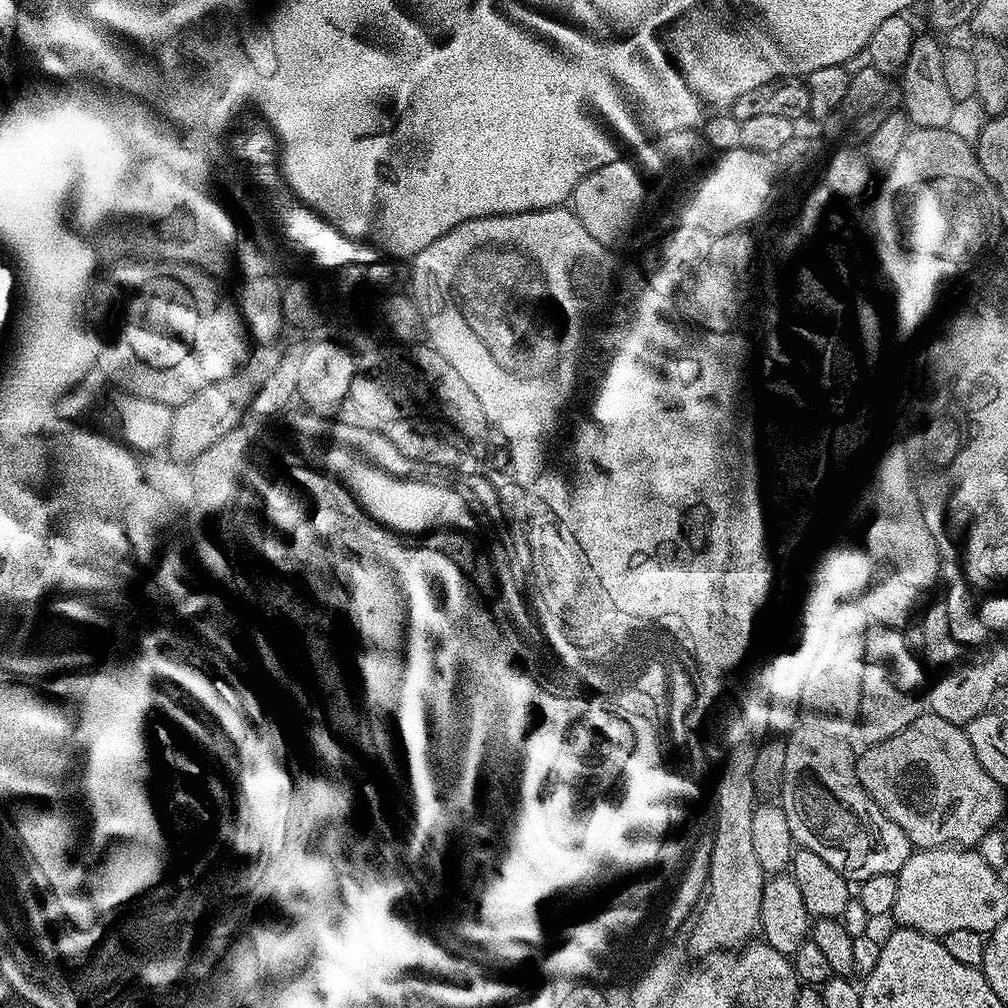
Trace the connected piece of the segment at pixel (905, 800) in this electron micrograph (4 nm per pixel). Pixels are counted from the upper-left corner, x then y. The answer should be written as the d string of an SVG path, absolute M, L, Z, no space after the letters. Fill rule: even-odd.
M931 710L910 722L910 726L906 726L906 730L894 738L865 749L864 756L862 752L856 766L862 786L884 811L886 818L902 826L913 849L949 846L972 848L979 845L981 838L993 831L1004 816L1006 789L998 786L998 782L994 782L994 778L982 770L982 762L978 762L978 754L974 754L974 746L970 746L967 731L959 724L946 722L946 718L938 718Z

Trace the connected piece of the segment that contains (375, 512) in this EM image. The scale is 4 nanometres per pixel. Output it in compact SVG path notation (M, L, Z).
M328 447L330 448L320 456L321 462L324 463L320 463L323 471L339 480L377 524L400 534L405 534L404 532L419 534L433 528L472 530L472 527L475 526L477 513L474 511L473 505L459 491L456 493L454 489L443 488L440 484L434 484L435 482L392 476L377 468L363 455L357 454L347 447Z

